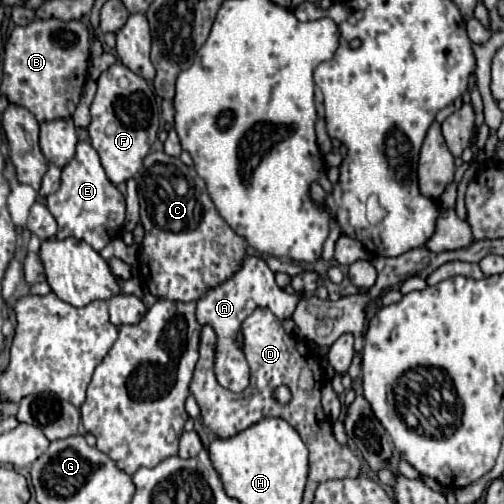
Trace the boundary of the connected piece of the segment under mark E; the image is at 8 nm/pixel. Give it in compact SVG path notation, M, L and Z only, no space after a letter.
M89 141L77 143L75 157L63 167L59 191L47 197L47 209L59 225L57 239L75 237L101 251L119 233L125 221L125 195L107 179L99 155Z

